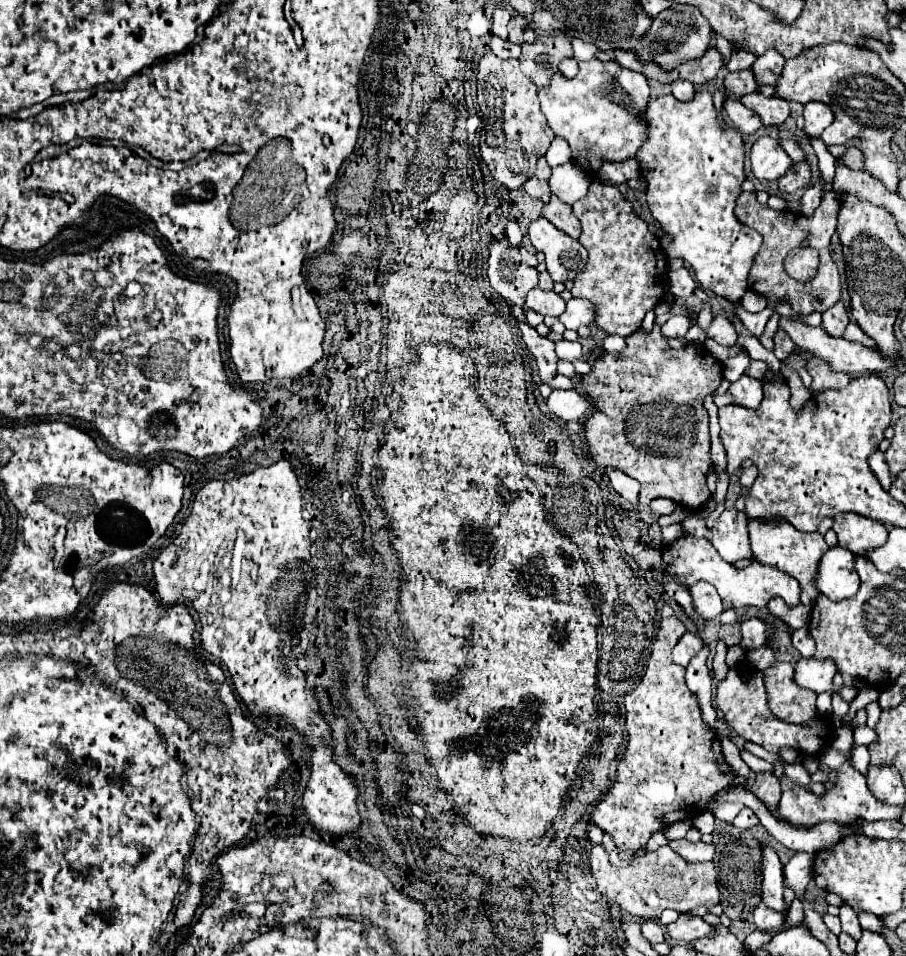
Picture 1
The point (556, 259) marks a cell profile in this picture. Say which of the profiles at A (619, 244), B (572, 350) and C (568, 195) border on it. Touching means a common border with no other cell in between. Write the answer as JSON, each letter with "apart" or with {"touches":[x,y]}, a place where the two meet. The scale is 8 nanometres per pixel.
{"A":{"touches":[587,257]},"B":"apart","C":"apart"}

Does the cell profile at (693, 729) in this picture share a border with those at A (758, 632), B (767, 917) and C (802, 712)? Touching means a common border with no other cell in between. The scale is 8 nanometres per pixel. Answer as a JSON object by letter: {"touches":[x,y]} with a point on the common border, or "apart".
{"A":"apart","B":"apart","C":"apart"}

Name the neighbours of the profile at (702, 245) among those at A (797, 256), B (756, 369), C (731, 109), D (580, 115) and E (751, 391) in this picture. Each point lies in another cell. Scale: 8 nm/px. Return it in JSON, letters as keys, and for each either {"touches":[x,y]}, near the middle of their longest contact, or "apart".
{"A":"apart","B":"apart","C":{"touches":[734,127]},"D":{"touches":[647,128]},"E":"apart"}

